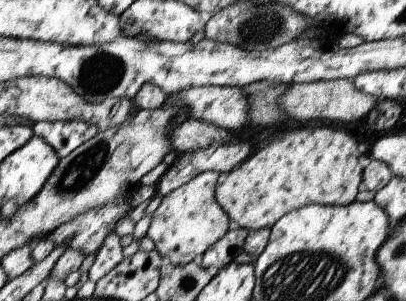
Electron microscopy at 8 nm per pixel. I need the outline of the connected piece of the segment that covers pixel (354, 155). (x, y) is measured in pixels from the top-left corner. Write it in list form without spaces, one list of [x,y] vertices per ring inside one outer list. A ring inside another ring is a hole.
[[[299,128],[277,133],[275,139],[248,157],[217,185],[215,199],[240,228],[257,231],[273,227],[286,213],[306,205],[341,207],[353,203],[362,189],[363,168],[358,160],[365,148],[341,129]]]

